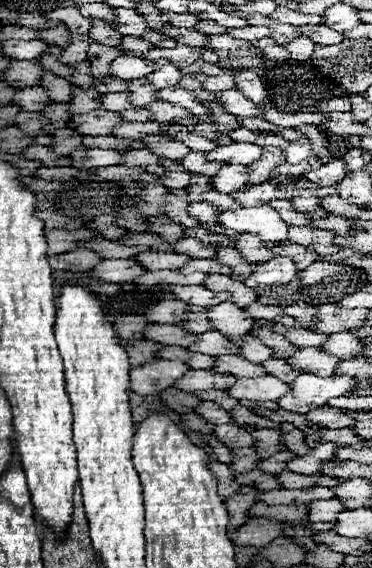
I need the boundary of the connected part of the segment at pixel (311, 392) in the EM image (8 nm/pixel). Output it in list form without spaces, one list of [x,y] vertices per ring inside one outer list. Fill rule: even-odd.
[[[300,374],[292,388],[278,400],[278,406],[288,412],[306,414],[312,408],[326,404],[334,396],[344,396],[354,390],[356,380],[350,376],[314,376],[314,374]]]

